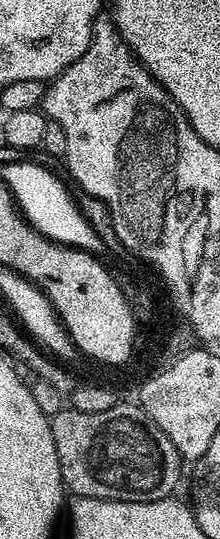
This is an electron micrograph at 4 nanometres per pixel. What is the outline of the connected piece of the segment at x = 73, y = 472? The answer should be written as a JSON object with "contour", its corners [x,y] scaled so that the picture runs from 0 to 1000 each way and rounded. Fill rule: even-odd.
{"contour":[[[532,750],[482,757],[482,764],[355,764],[323,757],[286,757],[241,770],[227,781],[236,785],[236,807],[245,809],[245,831],[264,839],[273,881],[314,918],[350,924],[555,928],[559,931],[695,931],[700,928],[786,922],[795,909],[782,907],[818,894],[818,863],[827,863],[827,852],[814,839],[791,831],[791,824],[773,824],[773,816],[755,816],[755,801],[736,801],[736,794],[718,794],[718,787],[700,787],[700,779],[682,779],[682,772],[659,761],[641,761],[632,751],[559,753],[559,750]]]}

